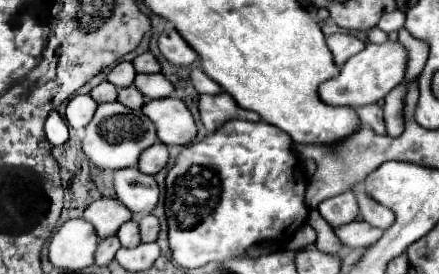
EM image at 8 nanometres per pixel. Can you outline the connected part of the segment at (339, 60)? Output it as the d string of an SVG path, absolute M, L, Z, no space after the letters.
M334 33L326 39L326 43L328 43L338 67L342 67L342 63L346 63L346 59L350 59L354 53L358 53L366 47L366 43L362 39L348 35L348 33Z

